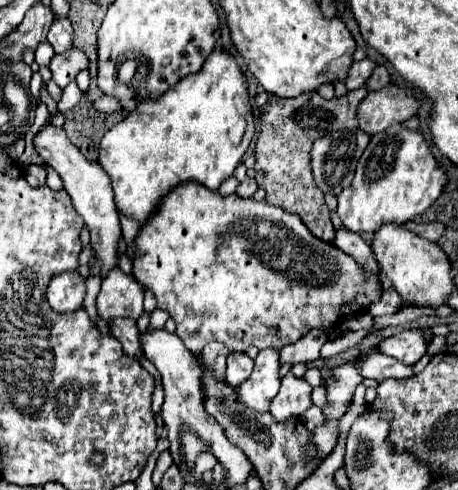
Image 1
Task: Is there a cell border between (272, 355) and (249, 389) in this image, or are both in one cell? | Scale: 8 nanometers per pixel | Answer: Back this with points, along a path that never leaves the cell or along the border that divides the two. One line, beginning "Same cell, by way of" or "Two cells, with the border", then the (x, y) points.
Same cell, by way of (263, 386), (249, 392)

